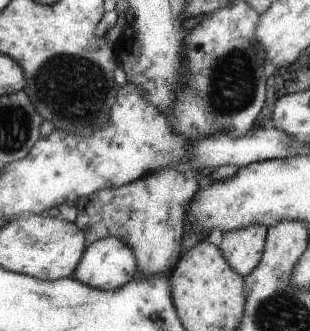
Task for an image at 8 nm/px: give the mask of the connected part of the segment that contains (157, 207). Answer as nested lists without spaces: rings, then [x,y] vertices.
[[[183,165],[146,175],[129,185],[93,193],[76,224],[85,232],[89,246],[108,237],[127,242],[135,250],[138,275],[143,278],[167,274],[182,256],[188,207],[204,184],[197,172],[196,167]]]

